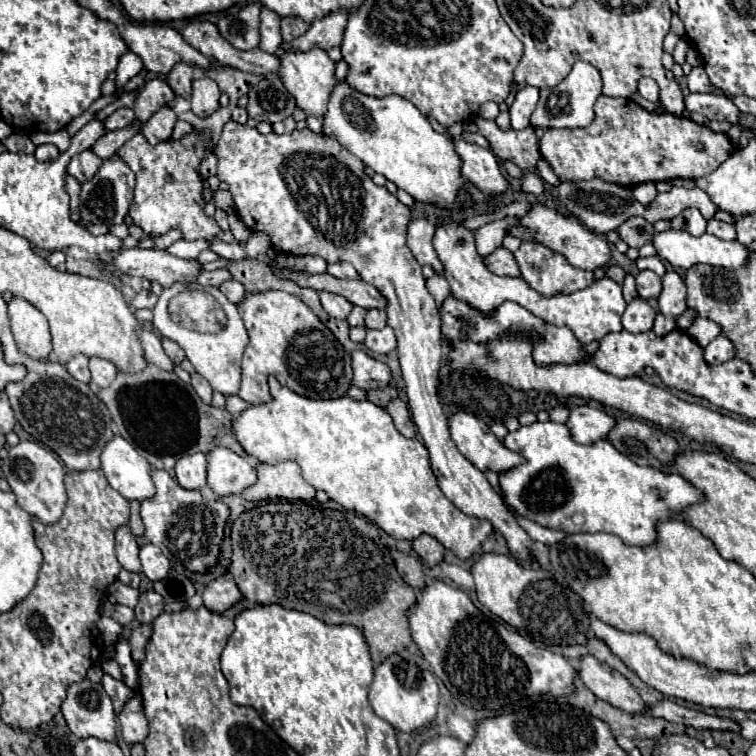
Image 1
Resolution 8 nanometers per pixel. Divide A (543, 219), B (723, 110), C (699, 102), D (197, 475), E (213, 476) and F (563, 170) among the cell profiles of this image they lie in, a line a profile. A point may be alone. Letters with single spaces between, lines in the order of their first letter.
A
B C
D
E
F

